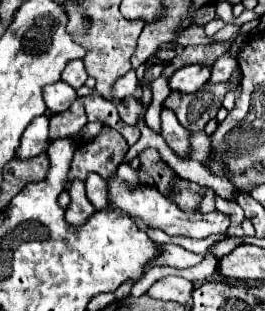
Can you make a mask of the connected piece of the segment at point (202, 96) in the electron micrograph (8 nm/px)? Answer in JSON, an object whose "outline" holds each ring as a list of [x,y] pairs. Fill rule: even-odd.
{"outline":[[[225,81],[225,83],[211,83],[211,85],[205,85],[201,89],[201,93],[179,93],[179,91],[173,91],[161,107],[165,109],[171,109],[179,123],[195,133],[195,131],[203,131],[203,127],[215,119],[217,111],[221,109],[223,105],[223,97],[225,93],[229,91],[231,83]]]}

